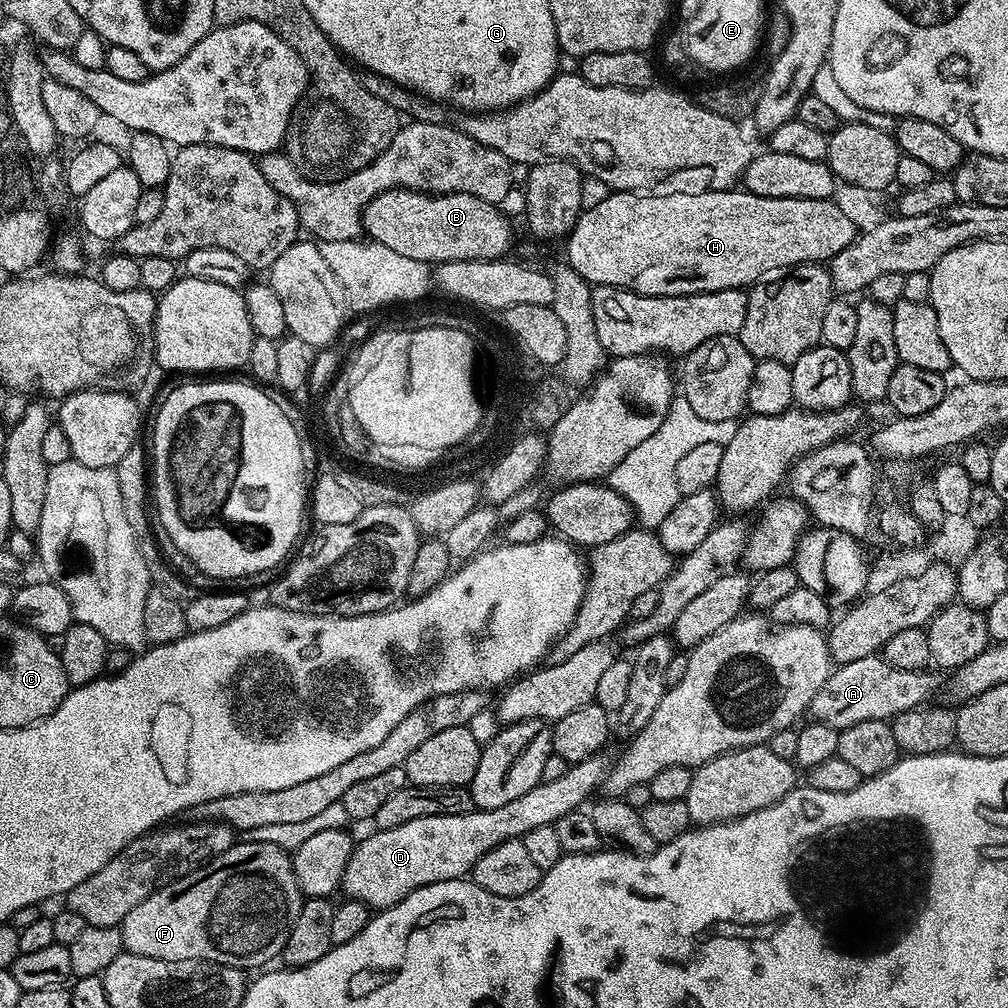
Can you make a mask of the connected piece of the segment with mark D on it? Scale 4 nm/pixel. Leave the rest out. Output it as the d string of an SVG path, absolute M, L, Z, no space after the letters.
M597 754L571 765L562 778L538 783L534 790L514 798L514 802L506 802L506 806L498 806L498 810L434 814L430 818L414 818L414 822L394 826L394 830L373 831L372 836L352 849L344 871L343 895L373 910L383 910L402 902L402 898L422 886L467 877L486 850L494 850L494 846L507 840L519 840L537 826L555 825L562 814L583 809L593 799L592 791L605 783L610 771L610 764L602 757Z

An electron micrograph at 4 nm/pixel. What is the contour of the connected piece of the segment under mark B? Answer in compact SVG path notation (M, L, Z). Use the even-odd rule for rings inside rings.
M391 188L382 194L374 197L369 204L364 208L364 218L362 221L363 231L368 232L367 239L369 241L376 241L387 249L395 250L402 254L403 257L417 259L418 262L426 263L431 266L439 266L445 264L448 260L498 260L509 255L508 247L512 244L512 224L513 221L505 216L500 211L497 205L486 202L482 198L474 198L474 194L458 194L457 192L437 192L435 194L430 192L415 192L412 188Z

